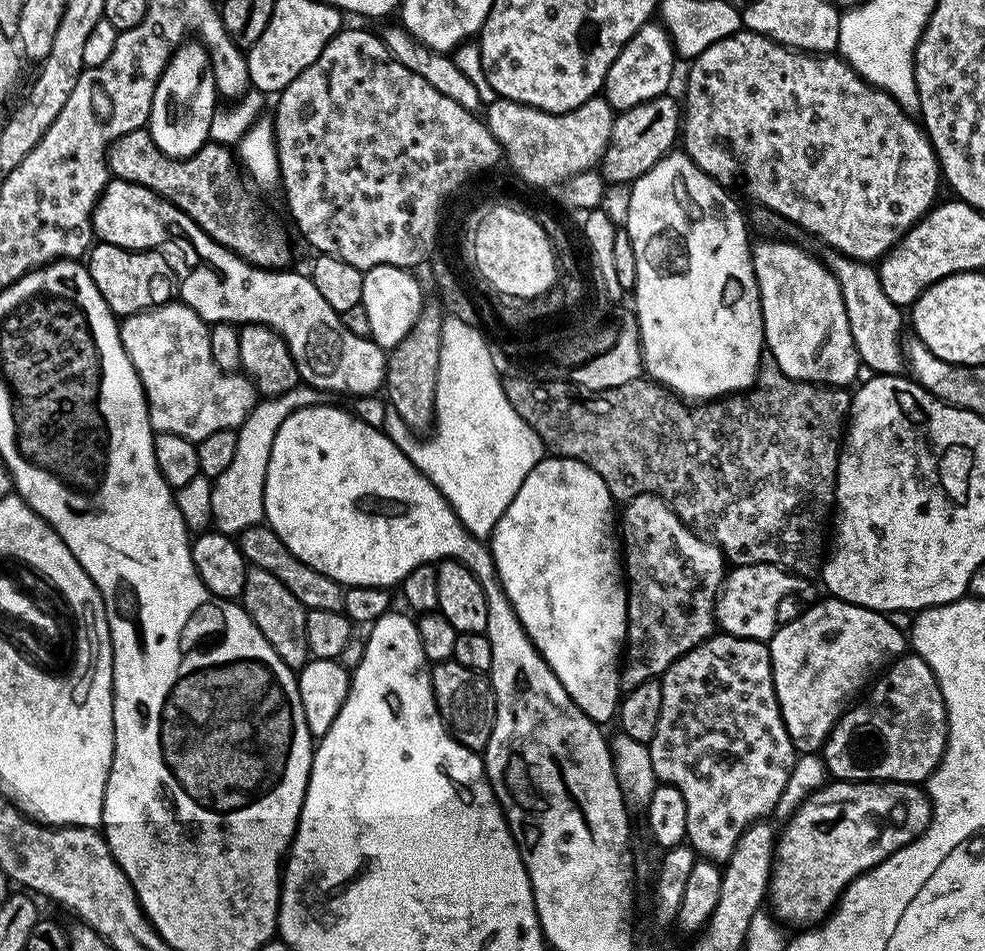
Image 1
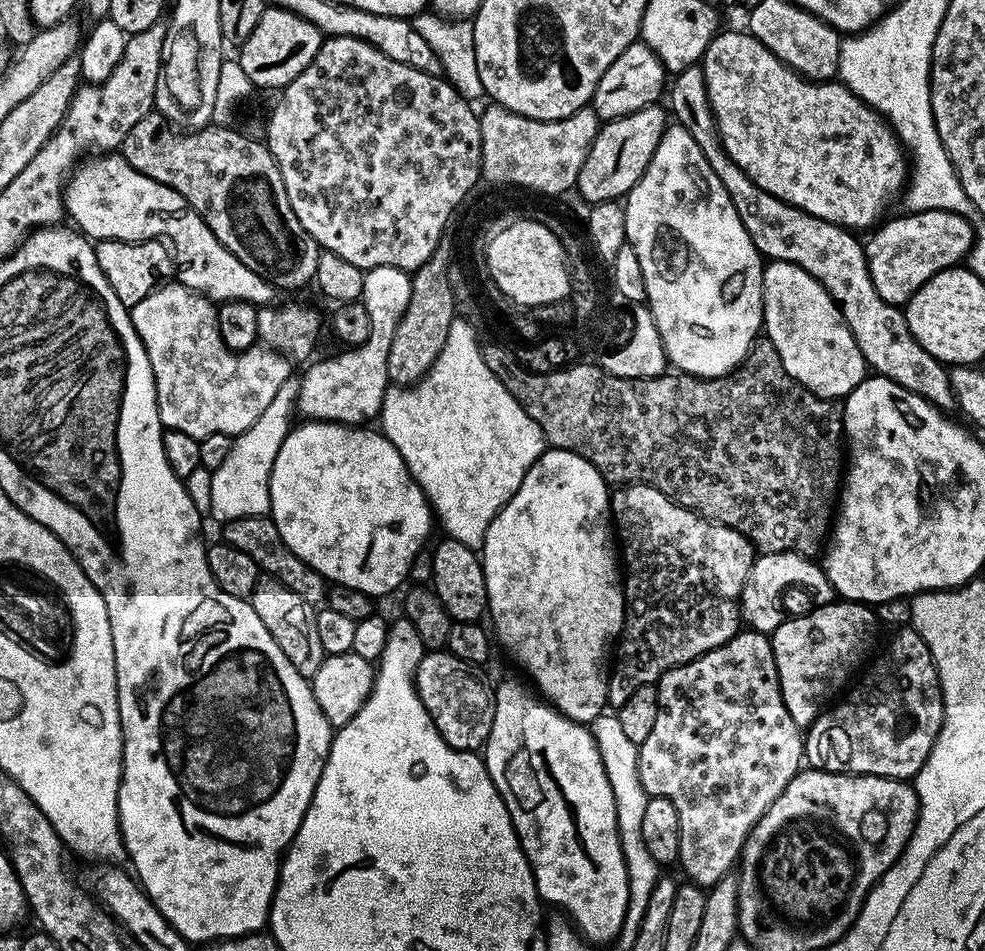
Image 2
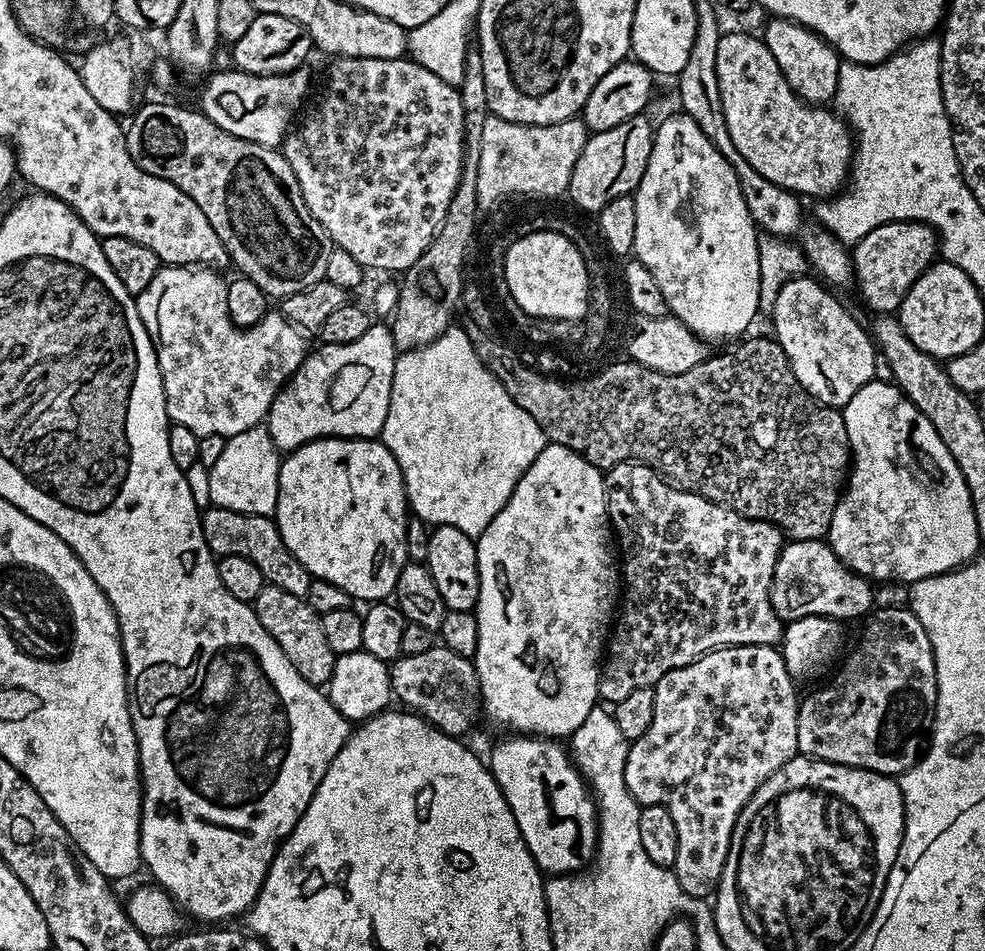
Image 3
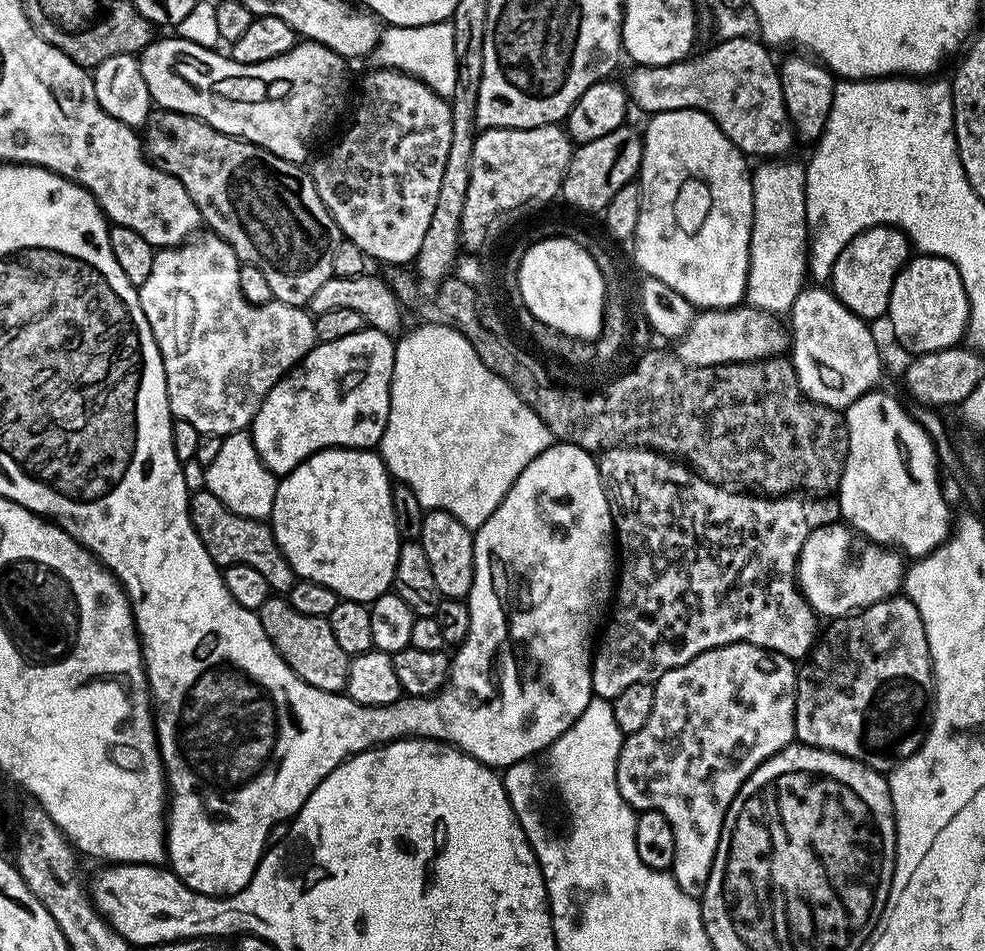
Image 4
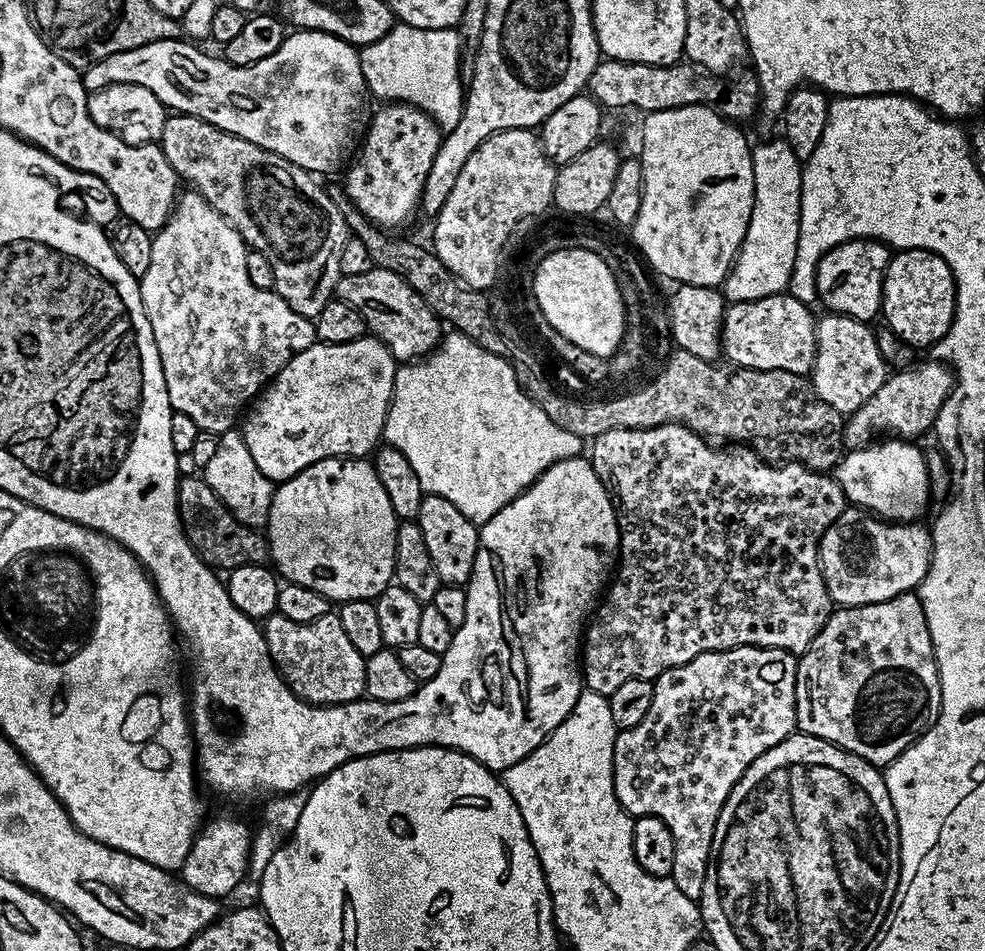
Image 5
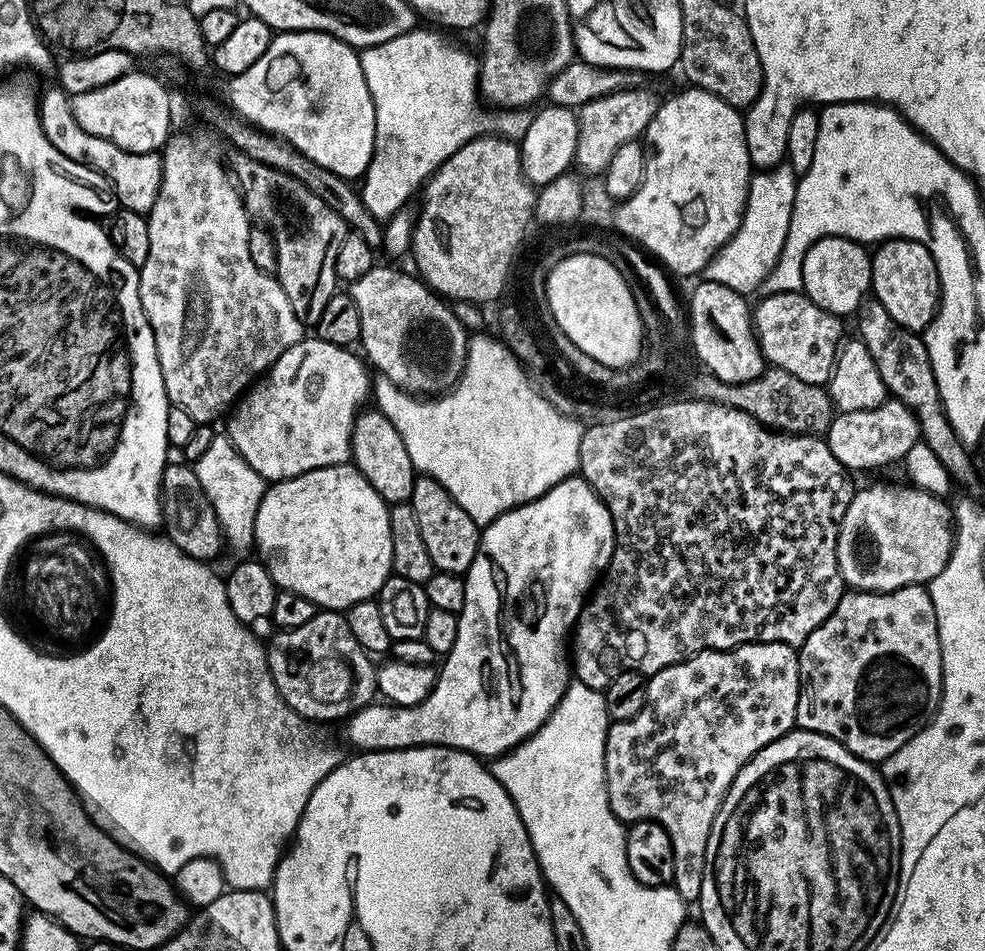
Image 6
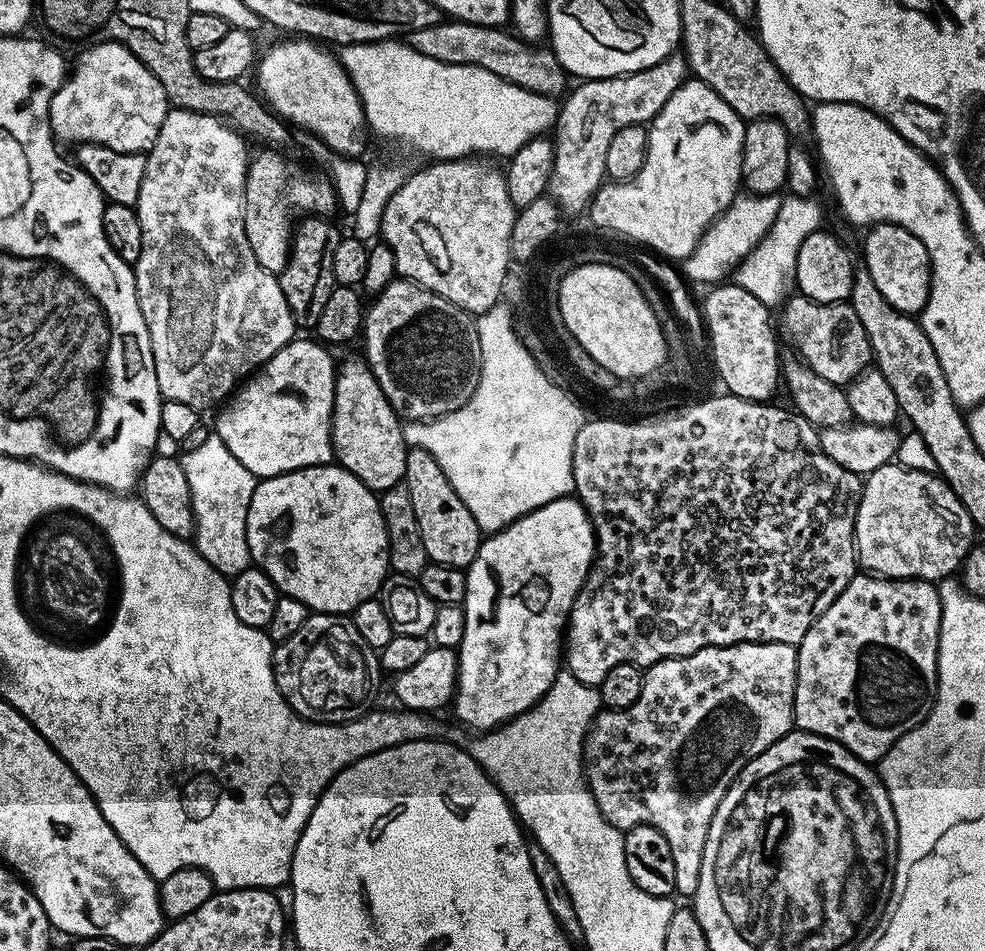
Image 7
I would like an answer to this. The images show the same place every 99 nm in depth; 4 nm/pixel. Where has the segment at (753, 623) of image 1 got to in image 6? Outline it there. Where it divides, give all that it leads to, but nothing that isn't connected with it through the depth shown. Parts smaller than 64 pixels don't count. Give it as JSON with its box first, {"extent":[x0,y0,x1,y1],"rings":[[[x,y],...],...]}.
{"extent":[836,484,954,592],"rings":[[[872,484],[853,495],[836,539],[838,570],[849,589],[857,592],[889,592],[911,584],[927,585],[946,566],[954,539],[953,509],[947,504],[947,499],[915,486],[907,487]]]}

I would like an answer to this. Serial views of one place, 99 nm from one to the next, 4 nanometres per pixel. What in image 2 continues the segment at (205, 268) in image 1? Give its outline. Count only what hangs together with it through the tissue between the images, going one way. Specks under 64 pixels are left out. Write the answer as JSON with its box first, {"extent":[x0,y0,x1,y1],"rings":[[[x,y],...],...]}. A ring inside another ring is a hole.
{"extent":[64,154,273,306],"rings":[[[96,154],[85,159],[64,186],[64,210],[83,235],[97,240],[158,240],[163,238],[174,253],[179,283],[207,300],[241,300],[263,306],[273,303],[273,285],[240,261],[206,226],[192,207],[170,186],[146,178],[122,154]],[[100,155],[100,156],[96,156]],[[96,156],[96,157],[95,157]],[[88,160],[88,161],[87,161]],[[76,224],[77,225],[76,225]],[[180,272],[180,276],[179,276]]]}

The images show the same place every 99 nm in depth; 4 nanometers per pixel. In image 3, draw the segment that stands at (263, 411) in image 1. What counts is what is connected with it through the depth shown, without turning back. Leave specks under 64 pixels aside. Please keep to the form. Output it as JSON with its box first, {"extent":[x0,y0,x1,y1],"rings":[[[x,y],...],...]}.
{"extent":[209,424,280,516],"rings":[[[259,424],[229,437],[224,443],[221,457],[209,469],[212,504],[238,510],[239,513],[272,516],[277,506],[280,461],[279,449],[274,446],[265,425]]]}

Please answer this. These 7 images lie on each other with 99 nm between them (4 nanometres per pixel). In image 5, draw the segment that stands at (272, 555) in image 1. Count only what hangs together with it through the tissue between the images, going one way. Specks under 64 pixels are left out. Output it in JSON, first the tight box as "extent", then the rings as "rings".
{"extent":[176,475,268,570],"rings":[[[203,475],[180,476],[176,486],[176,505],[184,537],[213,570],[231,570],[238,566],[268,564],[268,538],[263,531],[244,525],[222,503],[218,494],[207,484]]]}

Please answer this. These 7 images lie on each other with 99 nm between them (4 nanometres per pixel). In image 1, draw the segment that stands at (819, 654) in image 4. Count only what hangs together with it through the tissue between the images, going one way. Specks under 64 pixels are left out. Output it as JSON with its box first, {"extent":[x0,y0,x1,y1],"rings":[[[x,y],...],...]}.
{"extent":[822,654,948,785],"rings":[[[905,654],[889,664],[883,675],[871,685],[867,695],[853,703],[832,727],[832,733],[822,749],[822,759],[825,769],[831,775],[833,772],[836,780],[919,785],[927,781],[932,771],[940,765],[947,747],[948,711],[936,675],[921,656]]]}

